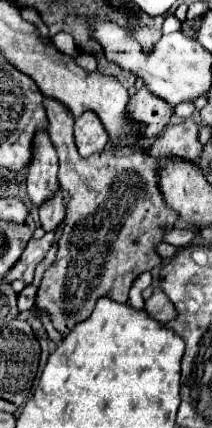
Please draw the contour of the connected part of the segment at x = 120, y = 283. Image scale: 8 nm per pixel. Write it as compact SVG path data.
M46 99L46 115L48 115L48 135L60 157L58 181L64 195L68 195L68 205L66 205L66 219L64 219L66 225L62 237L58 239L58 253L54 263L44 271L36 295L36 307L40 311L46 311L50 315L54 329L62 337L66 337L74 325L90 317L100 297L126 303L128 289L134 283L134 279L140 273L152 271L162 263L162 259L154 253L154 245L160 243L164 235L164 229L160 225L168 225L168 227L174 225L178 213L174 209L168 209L168 205L164 205L164 197L160 193L158 177L156 177L160 165L154 159L142 153L134 153L130 149L116 155L108 149L104 153L82 159L74 145L74 135L72 135L74 117L68 113L68 109L54 99Z

